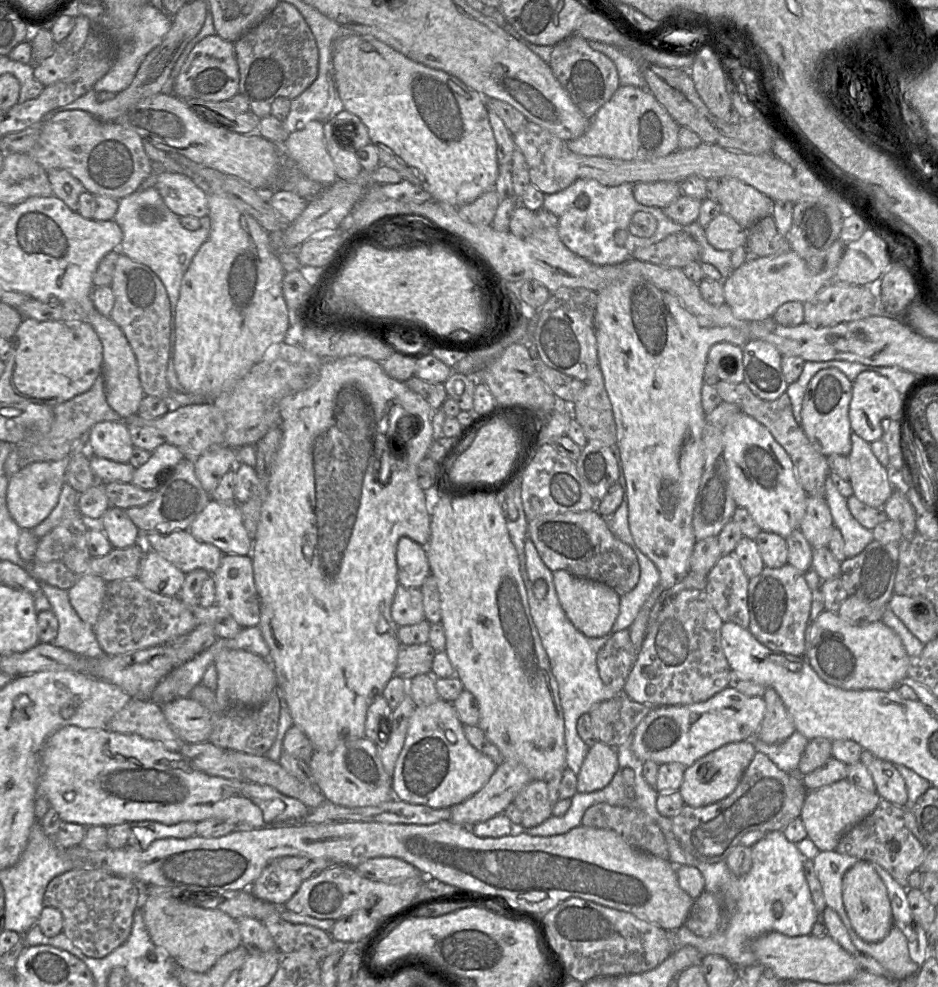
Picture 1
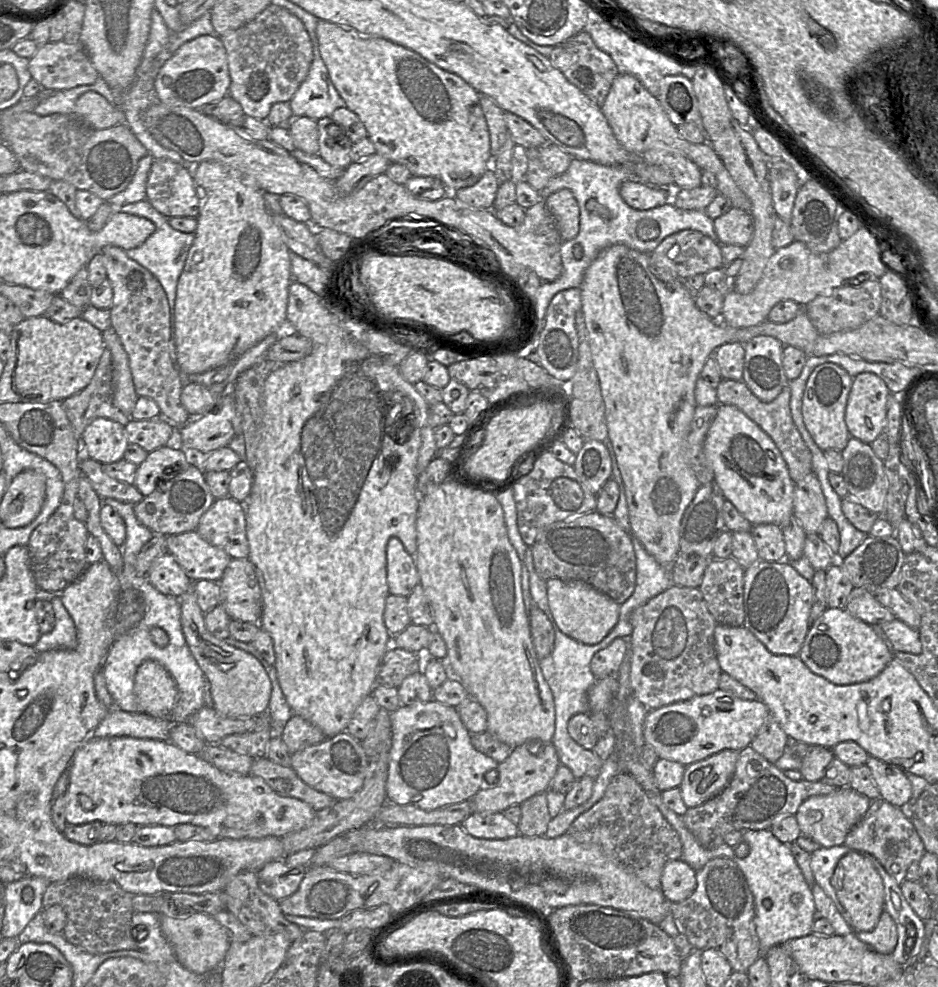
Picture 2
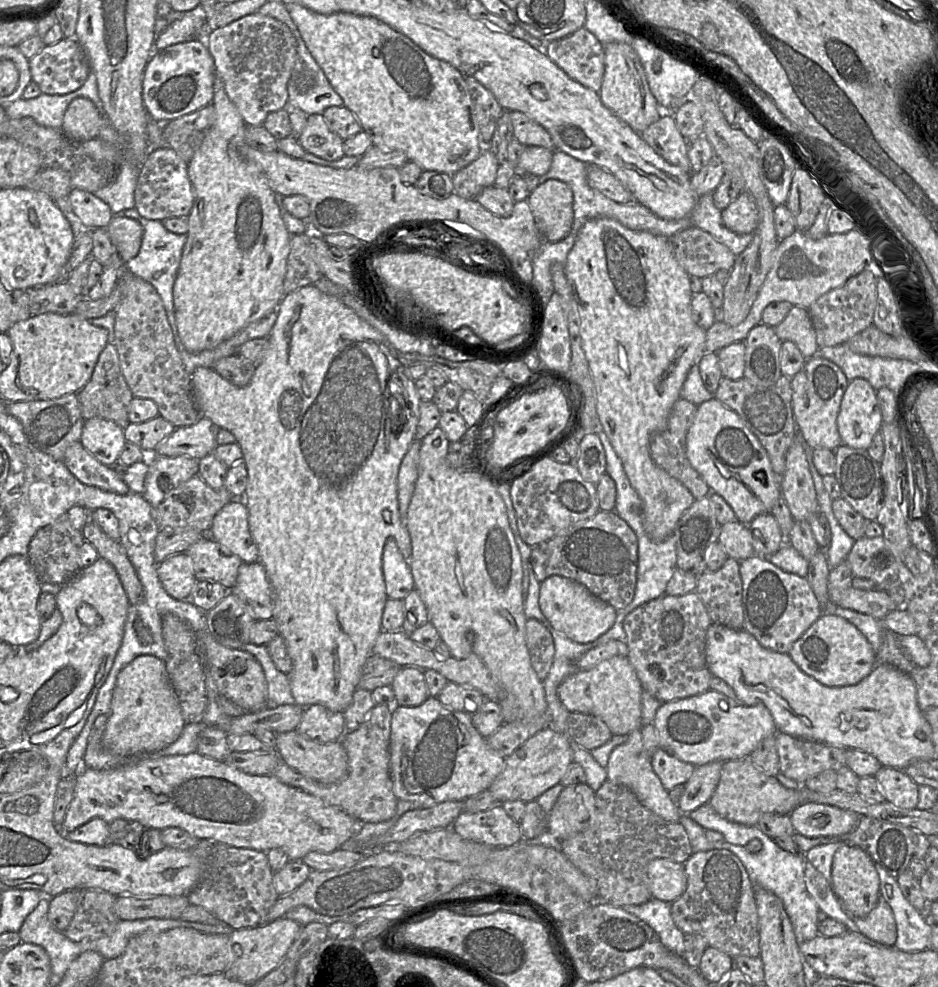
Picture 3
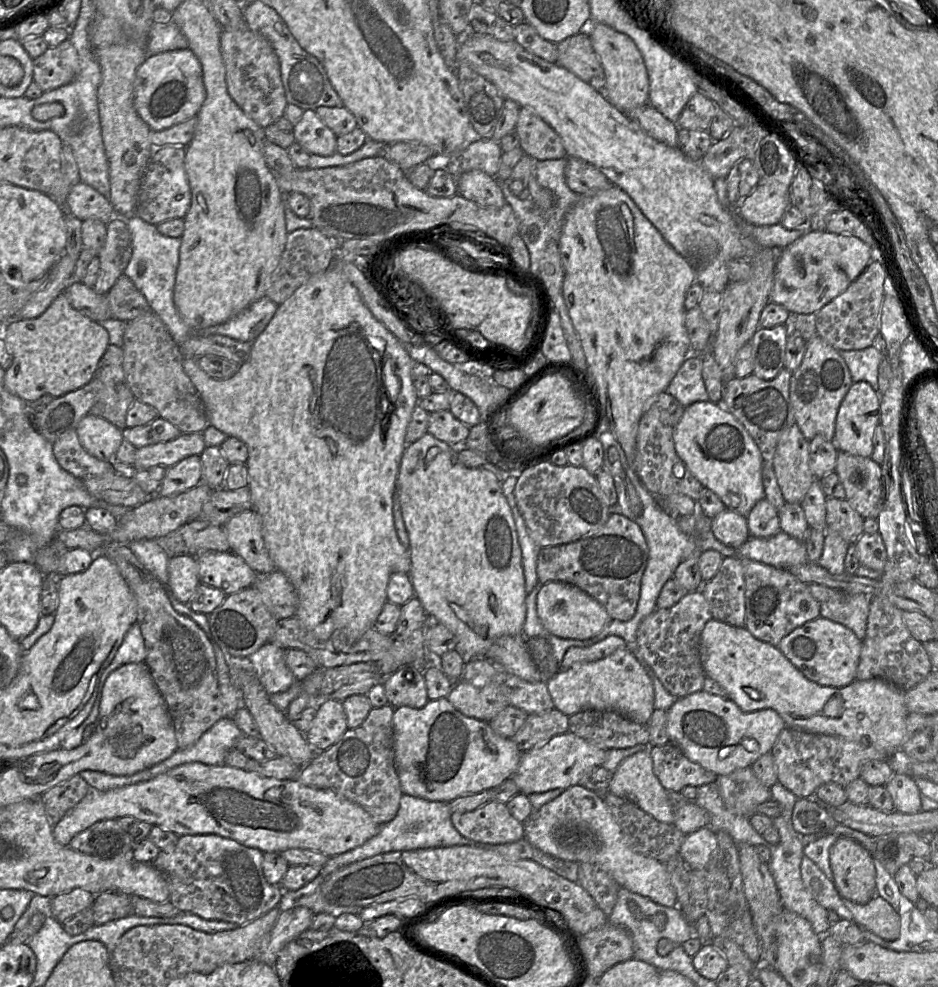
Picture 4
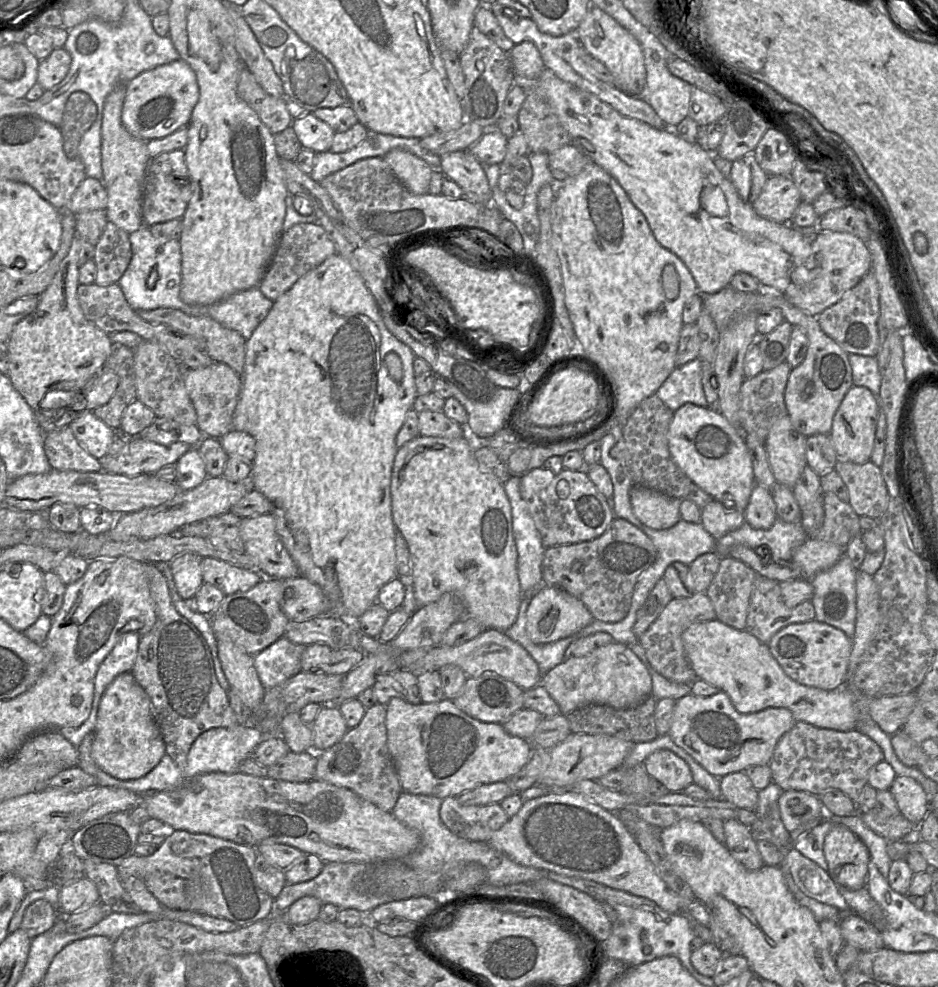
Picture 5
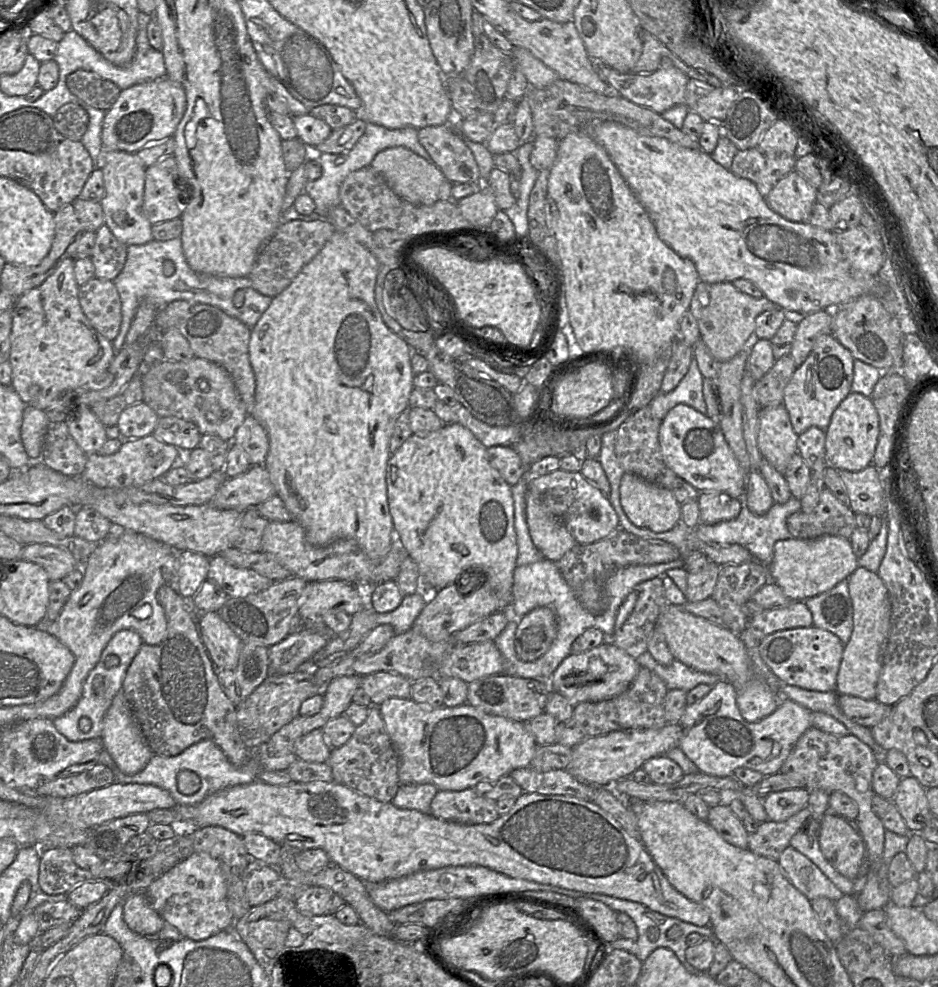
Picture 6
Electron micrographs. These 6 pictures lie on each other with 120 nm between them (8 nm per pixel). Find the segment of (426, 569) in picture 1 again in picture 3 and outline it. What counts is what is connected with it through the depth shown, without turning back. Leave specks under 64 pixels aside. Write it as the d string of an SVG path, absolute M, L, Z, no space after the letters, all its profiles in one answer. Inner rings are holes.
M388 538L383 548L382 572L388 598L403 600L414 589L409 563L393 538Z

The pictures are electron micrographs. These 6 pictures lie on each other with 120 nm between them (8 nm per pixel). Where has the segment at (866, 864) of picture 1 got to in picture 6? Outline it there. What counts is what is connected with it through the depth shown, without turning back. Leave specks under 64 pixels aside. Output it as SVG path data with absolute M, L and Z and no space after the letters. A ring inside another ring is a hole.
M828 807L820 821L819 832L819 846L823 856L850 880L858 878L865 857L865 843L854 822L836 815Z

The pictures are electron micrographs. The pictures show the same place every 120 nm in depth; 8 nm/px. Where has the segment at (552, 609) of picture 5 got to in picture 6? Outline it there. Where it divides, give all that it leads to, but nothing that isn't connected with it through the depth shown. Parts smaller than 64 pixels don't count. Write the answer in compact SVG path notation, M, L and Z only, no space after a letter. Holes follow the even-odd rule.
M537 607L526 613L518 623L514 648L517 657L533 662L549 649L557 633L556 615L548 607Z

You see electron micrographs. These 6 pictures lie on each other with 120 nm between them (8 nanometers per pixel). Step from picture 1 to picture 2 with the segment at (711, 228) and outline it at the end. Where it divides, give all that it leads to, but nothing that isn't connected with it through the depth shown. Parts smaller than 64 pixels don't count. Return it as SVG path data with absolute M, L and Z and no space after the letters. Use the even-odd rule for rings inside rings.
M732 207L714 219L714 230L722 243L746 247L754 232L754 222L750 212Z

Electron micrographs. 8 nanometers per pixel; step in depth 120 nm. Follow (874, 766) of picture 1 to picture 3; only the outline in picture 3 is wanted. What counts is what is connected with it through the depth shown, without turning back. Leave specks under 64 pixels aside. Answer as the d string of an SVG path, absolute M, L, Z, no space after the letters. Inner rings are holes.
M882 766L874 777L891 805L908 810L916 808L919 785L903 770Z

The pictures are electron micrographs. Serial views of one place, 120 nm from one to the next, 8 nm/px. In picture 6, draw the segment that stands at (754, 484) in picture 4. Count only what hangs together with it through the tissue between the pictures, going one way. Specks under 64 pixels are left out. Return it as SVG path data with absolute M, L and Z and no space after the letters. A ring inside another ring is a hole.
M677 404L661 421L659 443L664 462L678 478L699 492L722 492L722 503L727 503L730 498L744 502L746 472L728 446L719 424L707 415L686 404Z

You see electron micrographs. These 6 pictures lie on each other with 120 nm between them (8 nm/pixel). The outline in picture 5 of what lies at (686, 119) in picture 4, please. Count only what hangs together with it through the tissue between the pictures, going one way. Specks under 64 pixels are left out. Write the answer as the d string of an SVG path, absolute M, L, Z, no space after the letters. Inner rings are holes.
M692 86L688 117L708 126L728 113L729 109L715 96Z

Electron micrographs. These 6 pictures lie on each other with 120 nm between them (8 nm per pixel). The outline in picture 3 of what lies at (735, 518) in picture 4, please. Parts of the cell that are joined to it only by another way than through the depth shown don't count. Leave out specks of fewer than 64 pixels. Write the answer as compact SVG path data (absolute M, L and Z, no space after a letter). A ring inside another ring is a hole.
M739 520L721 526L718 542L729 557L739 562L755 554L748 526Z

